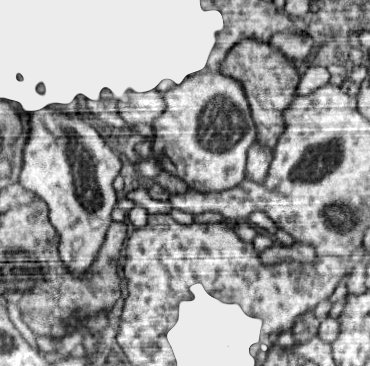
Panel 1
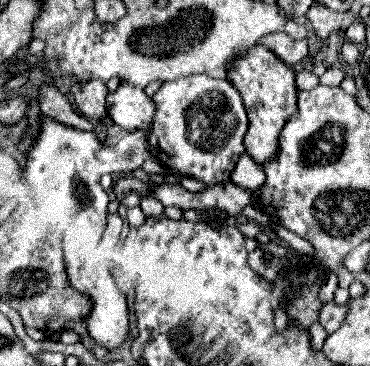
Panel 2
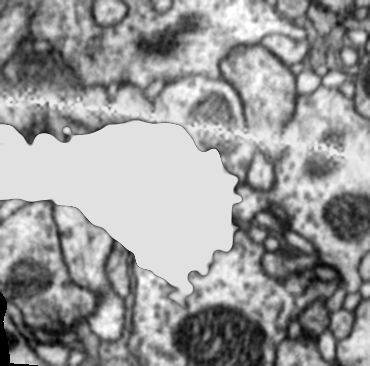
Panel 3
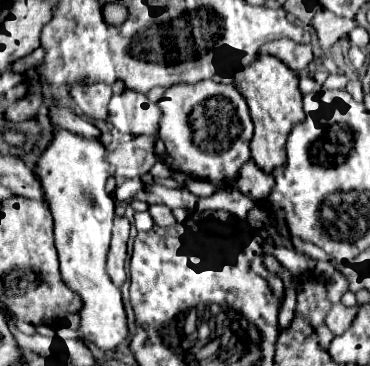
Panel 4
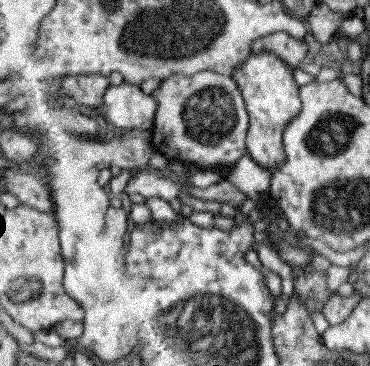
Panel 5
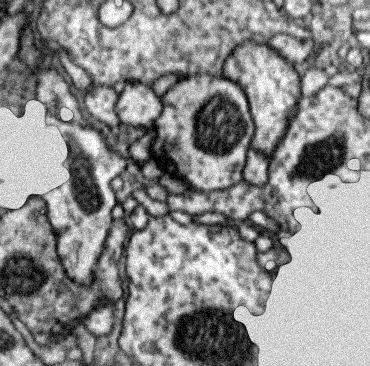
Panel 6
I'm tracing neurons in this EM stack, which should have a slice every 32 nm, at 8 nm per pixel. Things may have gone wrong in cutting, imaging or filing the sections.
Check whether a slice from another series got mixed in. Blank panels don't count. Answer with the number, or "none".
none

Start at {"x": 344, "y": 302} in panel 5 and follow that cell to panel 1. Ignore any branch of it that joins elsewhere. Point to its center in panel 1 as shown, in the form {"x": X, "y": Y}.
{"x": 330, "y": 328}

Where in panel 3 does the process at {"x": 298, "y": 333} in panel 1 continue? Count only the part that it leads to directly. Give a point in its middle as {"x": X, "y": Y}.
{"x": 314, "y": 322}

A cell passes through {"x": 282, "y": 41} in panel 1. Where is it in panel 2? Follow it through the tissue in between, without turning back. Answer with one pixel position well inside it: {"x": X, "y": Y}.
{"x": 290, "y": 51}

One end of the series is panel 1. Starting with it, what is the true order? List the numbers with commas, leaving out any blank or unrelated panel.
1, 6, 3, 2, 4, 5

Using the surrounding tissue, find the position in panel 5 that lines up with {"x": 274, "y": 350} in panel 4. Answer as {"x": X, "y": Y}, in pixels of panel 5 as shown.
{"x": 270, "y": 341}

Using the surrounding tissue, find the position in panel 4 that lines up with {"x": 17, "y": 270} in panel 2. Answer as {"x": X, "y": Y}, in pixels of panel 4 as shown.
{"x": 11, "y": 266}

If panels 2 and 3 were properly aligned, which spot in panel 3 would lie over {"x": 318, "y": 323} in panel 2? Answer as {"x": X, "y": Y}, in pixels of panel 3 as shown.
{"x": 330, "y": 328}

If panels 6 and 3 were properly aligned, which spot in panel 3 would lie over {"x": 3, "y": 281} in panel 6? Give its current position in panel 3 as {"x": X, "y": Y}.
{"x": 9, "y": 282}

